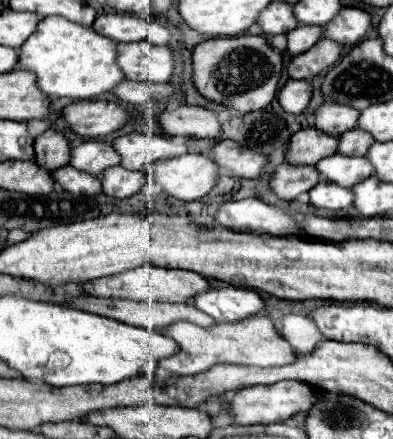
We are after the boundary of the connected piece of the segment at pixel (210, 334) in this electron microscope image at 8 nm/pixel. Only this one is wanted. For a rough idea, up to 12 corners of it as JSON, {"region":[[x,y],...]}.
{"region":[[252,316],[164,330],[178,352],[158,366],[192,376],[214,364],[284,366],[296,352]]}

